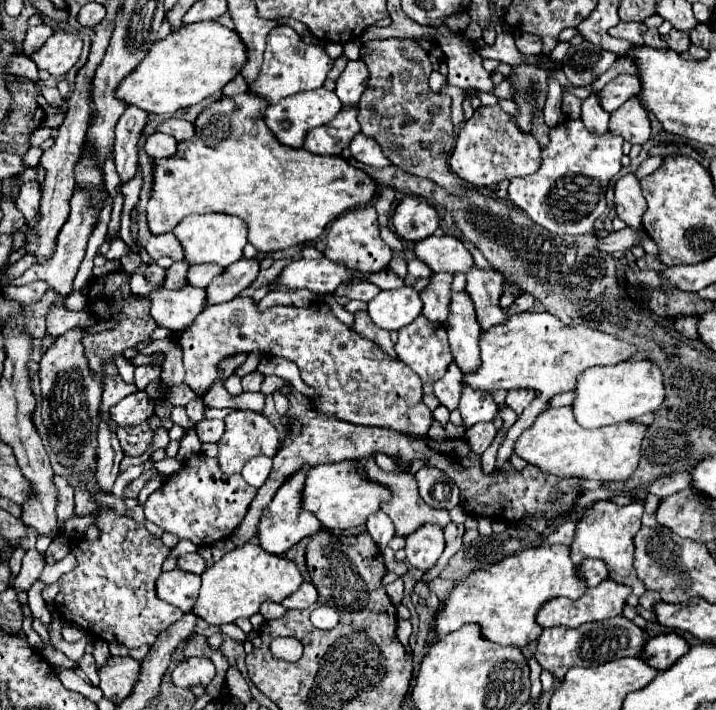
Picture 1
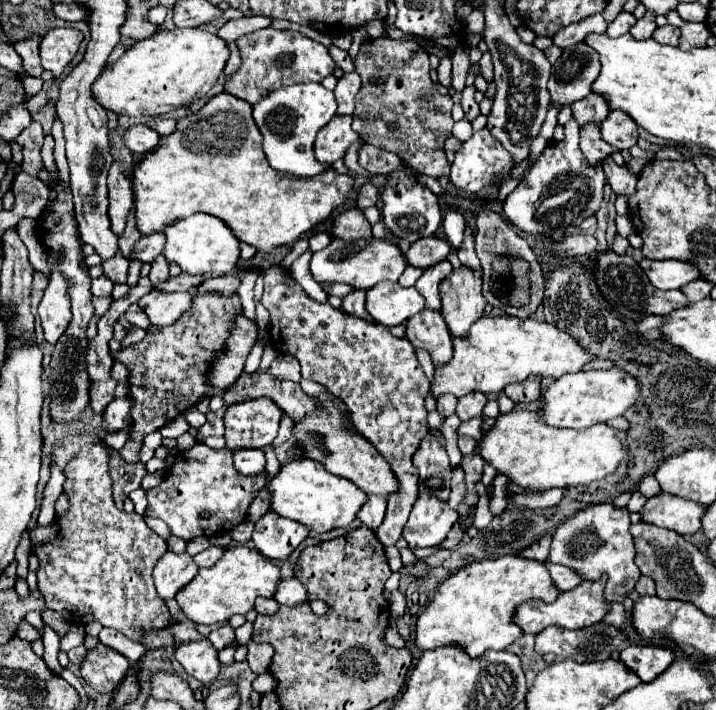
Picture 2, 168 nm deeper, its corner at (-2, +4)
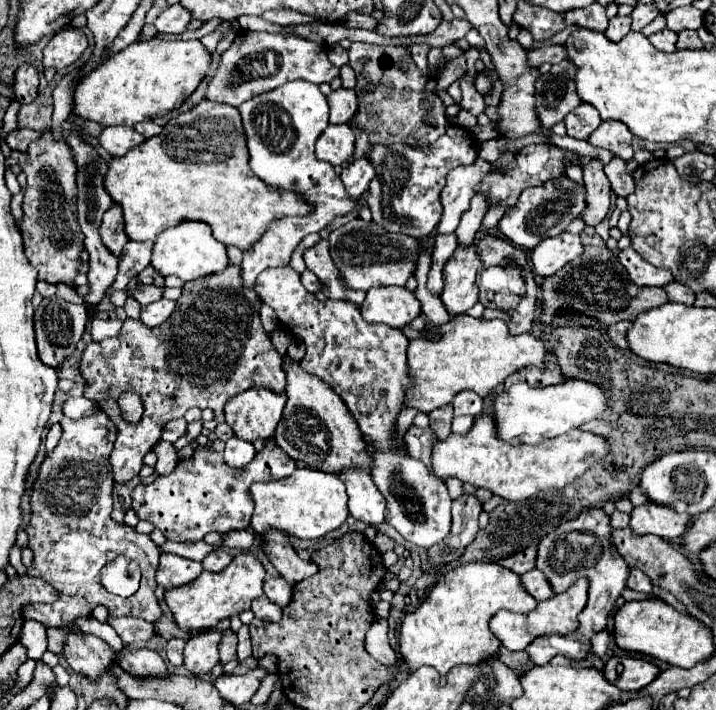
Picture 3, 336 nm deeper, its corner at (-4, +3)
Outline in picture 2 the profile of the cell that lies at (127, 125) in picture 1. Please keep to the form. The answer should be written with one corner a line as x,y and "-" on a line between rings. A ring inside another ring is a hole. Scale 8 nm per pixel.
113,164
107,176
107,186
109,186
109,222
111,230
117,236
123,236
125,224
127,224
127,214
133,206
133,190
129,178
121,172
119,164

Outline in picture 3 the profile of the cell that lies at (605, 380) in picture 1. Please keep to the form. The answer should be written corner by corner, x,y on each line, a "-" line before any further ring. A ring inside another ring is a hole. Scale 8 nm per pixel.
569,379
547,387
529,387
527,383
515,383
509,393
501,393
495,399
493,417
499,425
499,437
509,443
541,443
543,439
559,437
591,419
599,419
607,411
607,391
583,379

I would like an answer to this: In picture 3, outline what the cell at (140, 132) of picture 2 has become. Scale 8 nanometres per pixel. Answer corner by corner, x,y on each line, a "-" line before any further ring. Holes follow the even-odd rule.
119,125
119,127
105,127
101,133
101,145
115,157
125,155
127,151
131,151
133,147
139,147
141,143
145,143
145,135
137,133
133,127
127,125

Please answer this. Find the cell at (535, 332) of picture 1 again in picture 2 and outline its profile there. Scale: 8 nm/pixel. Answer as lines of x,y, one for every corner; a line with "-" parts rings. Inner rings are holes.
481,316
471,326
471,330
465,338
453,336
453,358
449,360
449,364
435,370
429,392
433,398
439,398
443,394
453,394
453,396
461,398
475,390
483,392
483,394
491,394
491,392
497,394
497,392
503,392
503,388
511,382
523,382
529,374
541,374
545,378
561,378
563,374
579,372
581,366
591,360
593,358
577,344
575,338
571,338
569,334
561,332
557,326
551,326
547,322
537,322
533,318
519,322
513,316

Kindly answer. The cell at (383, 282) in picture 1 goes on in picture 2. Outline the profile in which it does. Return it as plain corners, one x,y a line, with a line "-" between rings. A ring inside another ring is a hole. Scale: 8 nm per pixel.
333,238
325,250
315,252
311,258
311,274
319,284
343,282
357,290
369,290
371,286
375,286
377,282
383,282
383,280
397,282
399,276
403,274
405,266
407,266
407,262
405,262
401,250
397,248
397,244
391,240
379,240
379,238
369,238
369,240
363,238
357,242

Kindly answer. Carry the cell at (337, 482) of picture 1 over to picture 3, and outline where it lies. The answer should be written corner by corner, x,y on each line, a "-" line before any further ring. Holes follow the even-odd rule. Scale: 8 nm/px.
309,467
297,469
287,479
253,483
251,495
255,499
255,515
251,519
251,527
255,533
263,533
267,529
279,529
293,537
319,539
325,533
339,529
349,517
347,491
339,475

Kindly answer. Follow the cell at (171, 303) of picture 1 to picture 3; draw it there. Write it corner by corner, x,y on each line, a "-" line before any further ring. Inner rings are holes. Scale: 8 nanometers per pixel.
159,299
155,303
149,303
141,309
141,321
147,325
147,327
155,327
155,325
161,325
165,323
171,313
175,311
175,301
171,299

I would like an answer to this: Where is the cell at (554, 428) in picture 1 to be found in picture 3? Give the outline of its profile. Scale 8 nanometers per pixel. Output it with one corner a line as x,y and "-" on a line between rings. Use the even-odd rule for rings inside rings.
481,413
475,417
475,423
467,435
449,435
445,441
437,441
433,447
433,473
439,479
459,477
463,483
473,487
489,489
495,495
501,495
509,501
521,501
541,491
563,489
565,485
575,483
593,467
607,457
609,445
607,439
589,431
569,431
567,435
545,439
537,445
511,445
497,435
497,425
493,415

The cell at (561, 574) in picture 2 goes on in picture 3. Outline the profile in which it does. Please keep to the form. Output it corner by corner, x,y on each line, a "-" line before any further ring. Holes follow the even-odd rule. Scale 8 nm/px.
531,569
527,571
523,577
523,585
527,587
527,591
531,591
531,595
535,595
535,599
543,601
543,599
551,599
555,595
549,579
543,575
543,571
539,569

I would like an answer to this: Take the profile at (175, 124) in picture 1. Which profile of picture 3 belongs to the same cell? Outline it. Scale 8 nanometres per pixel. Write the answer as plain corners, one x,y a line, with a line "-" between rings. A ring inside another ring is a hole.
143,121
143,123
137,123
137,125
135,125
135,129
137,129
139,133
143,133
143,135
147,135
147,137
159,135
159,133
163,131
163,127
159,127
159,125
157,125
157,123
153,123
153,121

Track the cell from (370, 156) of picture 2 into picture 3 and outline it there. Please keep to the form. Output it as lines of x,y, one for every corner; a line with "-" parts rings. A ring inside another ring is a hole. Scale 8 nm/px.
365,157
351,161
351,165
341,171
341,181
347,189
347,195
353,199
363,197
363,193
369,189
369,183
373,177
375,177
375,167

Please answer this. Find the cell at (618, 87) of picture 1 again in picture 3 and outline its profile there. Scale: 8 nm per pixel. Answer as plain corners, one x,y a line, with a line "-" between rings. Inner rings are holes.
581,103
575,111
565,117
565,125
569,137
587,139
601,125
601,117
595,107
591,107
589,103

